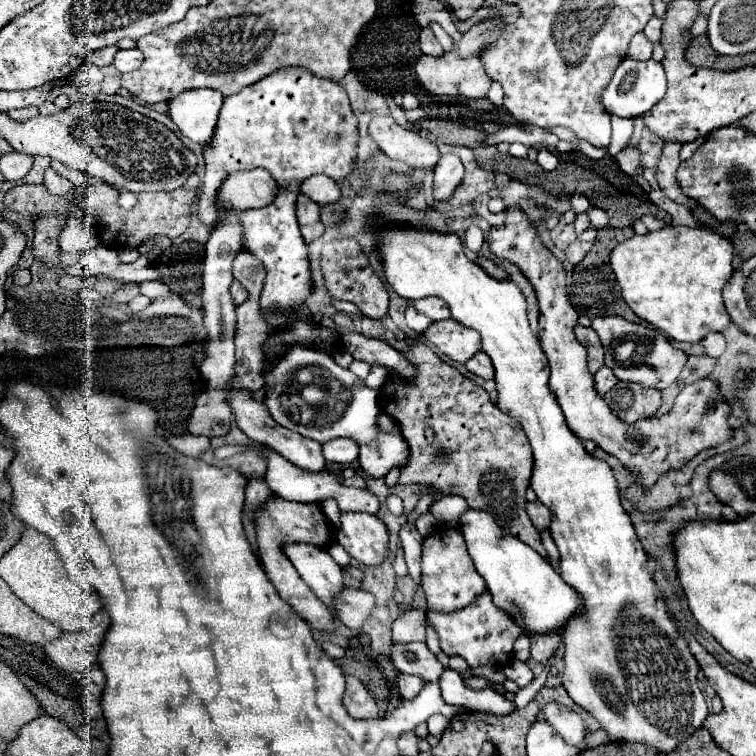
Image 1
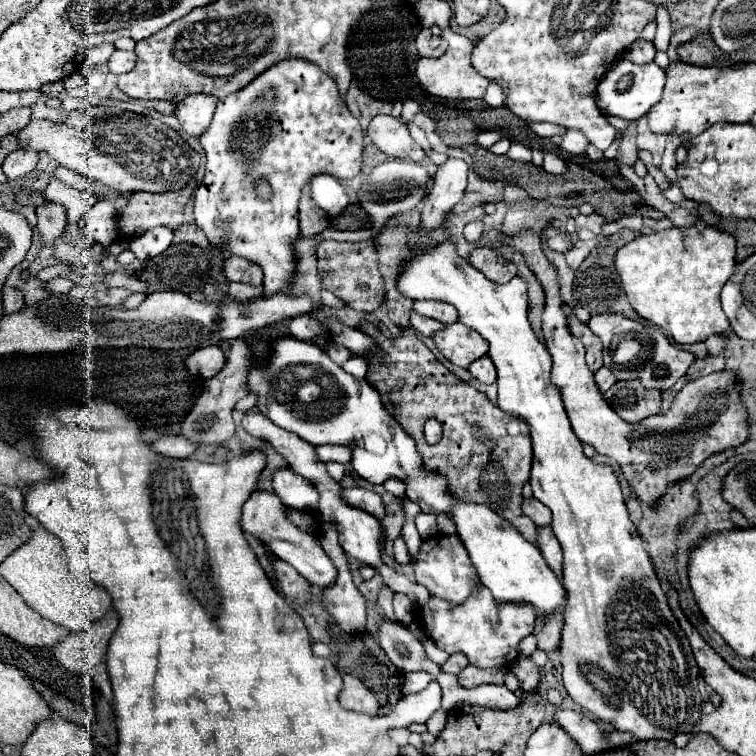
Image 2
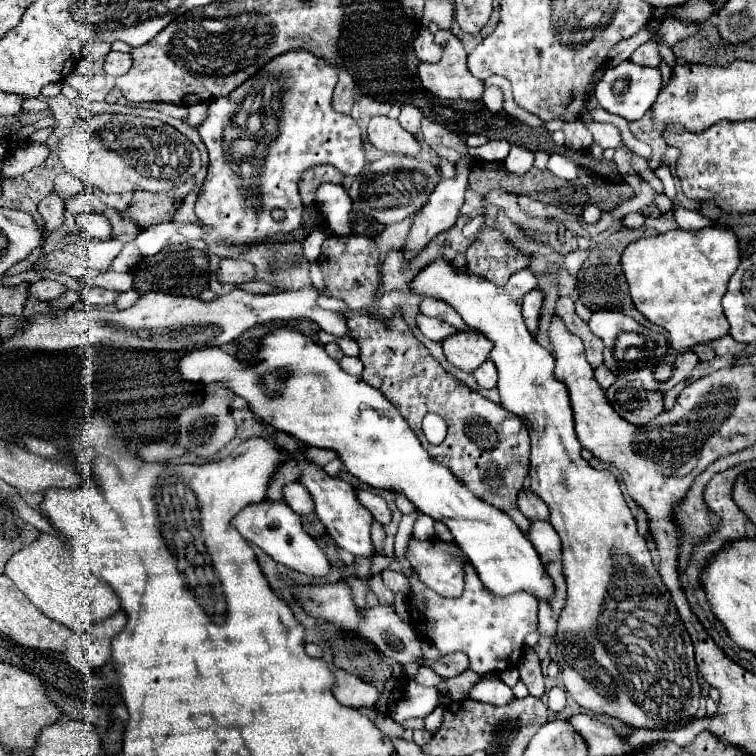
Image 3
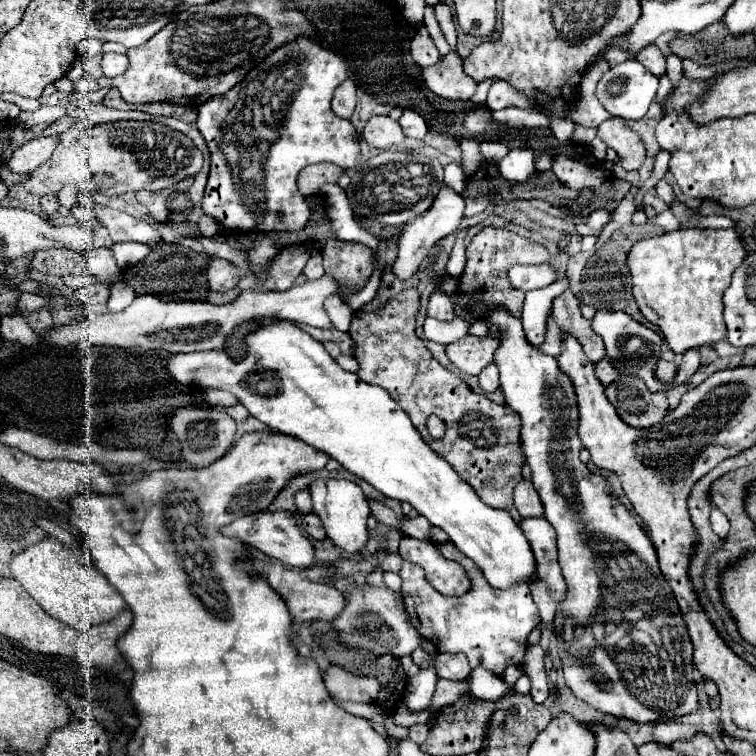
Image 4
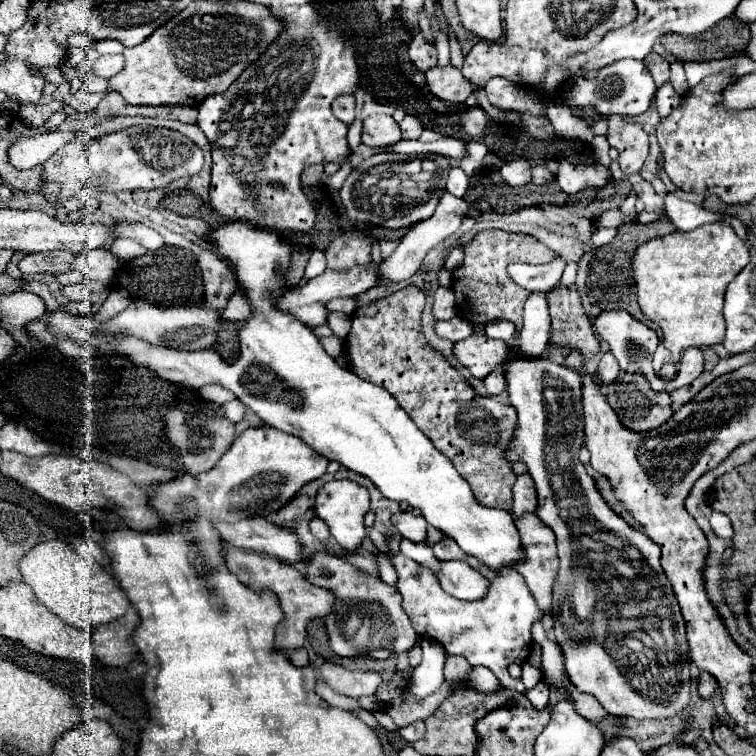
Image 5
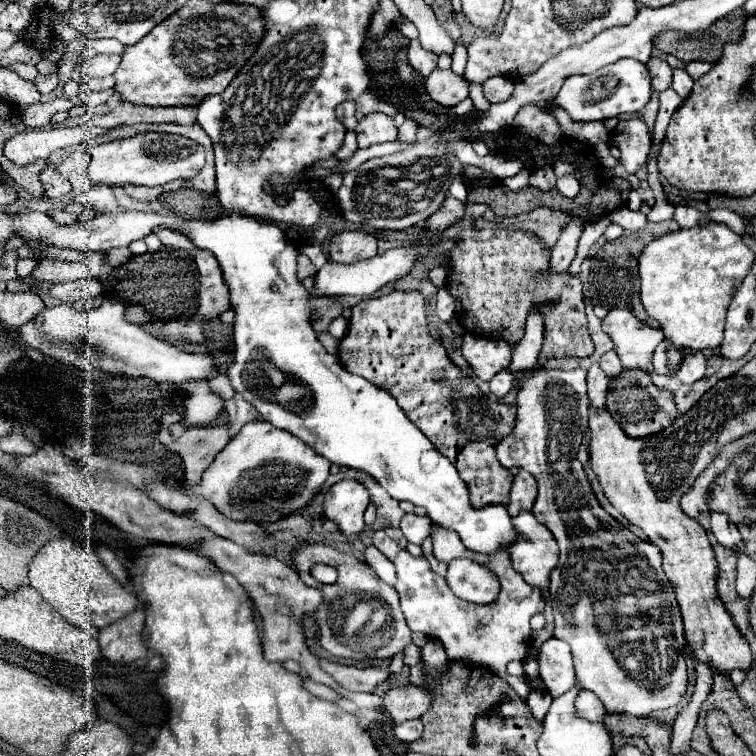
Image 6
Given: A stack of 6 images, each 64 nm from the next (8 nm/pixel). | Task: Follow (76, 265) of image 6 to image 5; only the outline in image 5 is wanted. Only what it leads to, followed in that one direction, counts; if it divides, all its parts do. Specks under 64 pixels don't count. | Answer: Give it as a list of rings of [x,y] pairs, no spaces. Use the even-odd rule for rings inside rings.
[[[68,270],[68,272],[62,272],[62,274],[54,274],[54,278],[60,282],[60,284],[76,284],[76,282],[82,282],[84,280],[84,274],[80,270]]]

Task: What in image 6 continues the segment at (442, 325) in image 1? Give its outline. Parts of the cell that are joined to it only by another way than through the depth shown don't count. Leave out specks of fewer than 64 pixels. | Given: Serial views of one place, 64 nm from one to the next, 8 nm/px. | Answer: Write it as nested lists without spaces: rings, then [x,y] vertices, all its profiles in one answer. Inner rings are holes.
[[[470,332],[464,336],[462,354],[474,368],[474,374],[486,382],[490,382],[498,372],[508,370],[512,362],[512,350],[504,340],[484,340]]]

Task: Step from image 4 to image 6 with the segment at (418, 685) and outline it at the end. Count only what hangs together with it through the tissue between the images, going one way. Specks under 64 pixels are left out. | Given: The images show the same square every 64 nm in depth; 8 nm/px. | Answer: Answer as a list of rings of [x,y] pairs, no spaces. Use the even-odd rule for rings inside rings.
[[[428,640],[428,644],[422,648],[422,660],[424,664],[434,666],[434,668],[444,668],[444,664],[448,662],[448,656],[444,652],[444,646],[440,646],[436,640]]]

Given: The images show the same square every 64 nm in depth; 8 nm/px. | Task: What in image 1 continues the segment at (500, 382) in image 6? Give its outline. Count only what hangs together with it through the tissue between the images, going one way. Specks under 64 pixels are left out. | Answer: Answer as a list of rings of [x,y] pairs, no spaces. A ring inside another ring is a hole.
[[[480,352],[476,358],[468,360],[466,368],[468,368],[468,372],[472,372],[472,374],[484,378],[484,380],[492,380],[494,378],[494,366],[492,366],[490,358],[484,352]]]

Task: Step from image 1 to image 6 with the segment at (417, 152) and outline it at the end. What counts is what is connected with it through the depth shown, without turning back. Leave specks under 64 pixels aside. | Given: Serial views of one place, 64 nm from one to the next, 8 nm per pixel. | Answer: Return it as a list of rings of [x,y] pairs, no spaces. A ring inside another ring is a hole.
[[[380,112],[366,114],[356,126],[358,148],[368,148],[368,146],[382,144],[382,142],[394,142],[396,132],[398,132],[398,128],[394,126],[390,116],[380,114]]]

